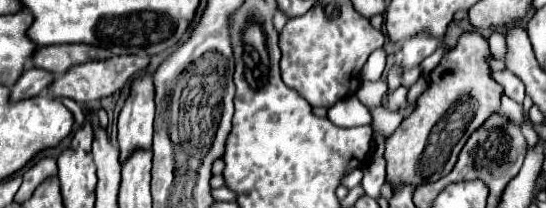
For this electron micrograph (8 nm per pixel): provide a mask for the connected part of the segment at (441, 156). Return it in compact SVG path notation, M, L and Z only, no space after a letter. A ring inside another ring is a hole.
M479 32L463 34L459 38L459 44L431 72L429 88L417 98L415 112L407 120L403 120L395 134L391 134L385 142L387 182L393 186L393 190L399 190L407 184L421 186L423 180L429 180L429 176L441 178L449 174L457 162L457 153L475 128L479 128L487 120L487 116L499 108L503 88L489 78L489 68L485 64L487 54L489 44ZM453 140L459 142L451 148Z

